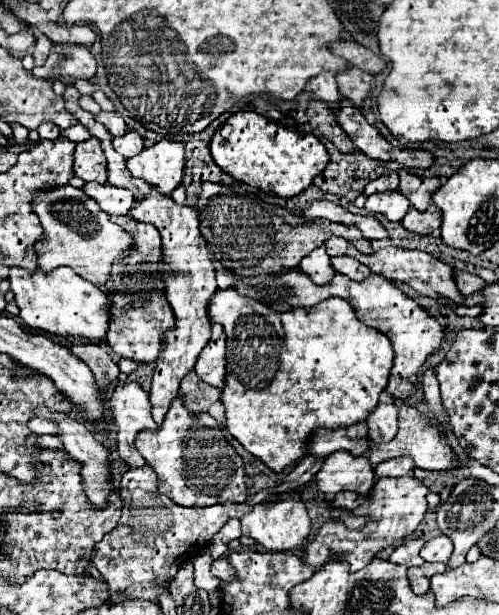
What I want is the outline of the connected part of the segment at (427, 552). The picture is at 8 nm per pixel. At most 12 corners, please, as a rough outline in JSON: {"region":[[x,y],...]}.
{"region":[[444,534],[428,540],[420,556],[448,562],[452,540]]}

